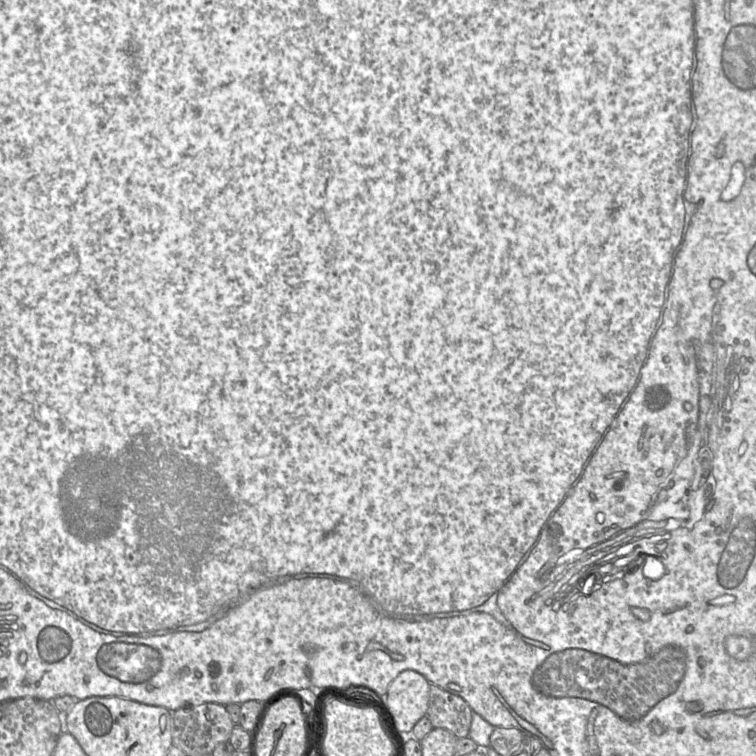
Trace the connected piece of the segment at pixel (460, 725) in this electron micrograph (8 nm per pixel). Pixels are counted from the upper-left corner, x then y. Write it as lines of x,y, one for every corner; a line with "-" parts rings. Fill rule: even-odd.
430,684
427,717
434,728
445,728
457,736
468,737
473,710
459,695

